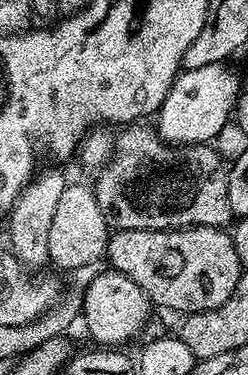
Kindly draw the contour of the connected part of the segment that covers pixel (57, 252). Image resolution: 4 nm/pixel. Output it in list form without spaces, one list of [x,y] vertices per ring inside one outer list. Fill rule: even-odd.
[[[65,185],[58,199],[58,208],[54,208],[54,220],[50,224],[50,252],[48,261],[60,270],[80,270],[91,262],[105,257],[108,249],[110,227],[108,217],[98,208],[96,191],[91,185]]]

